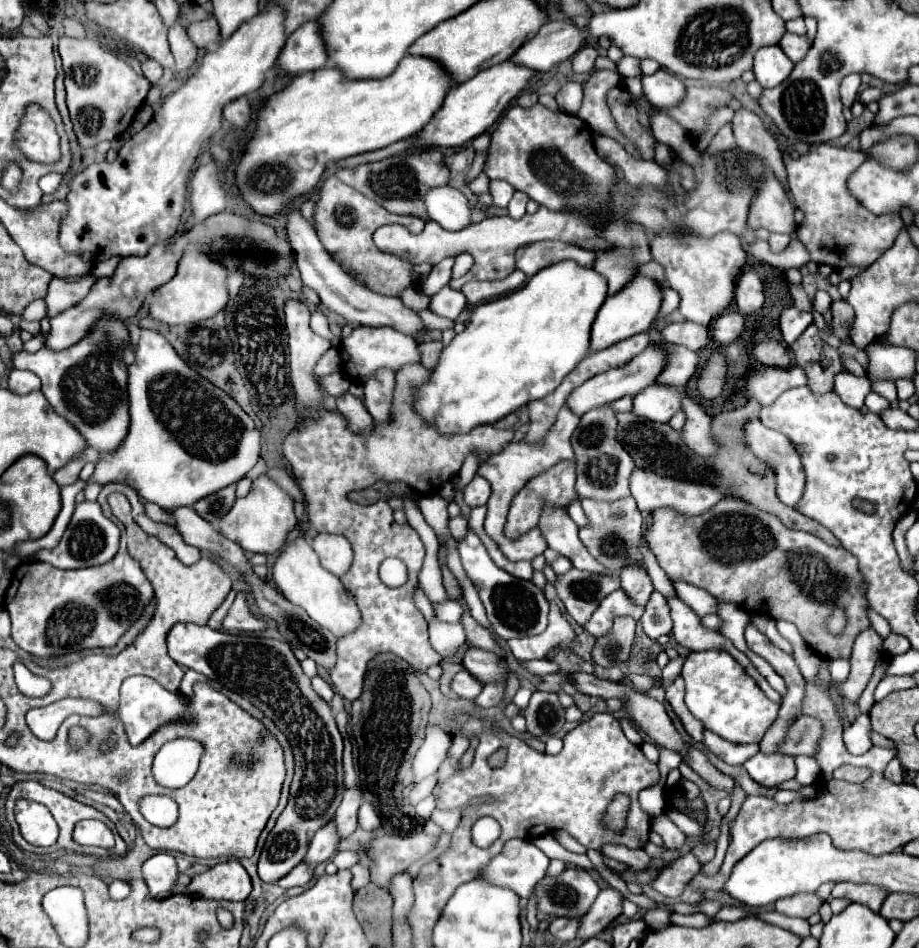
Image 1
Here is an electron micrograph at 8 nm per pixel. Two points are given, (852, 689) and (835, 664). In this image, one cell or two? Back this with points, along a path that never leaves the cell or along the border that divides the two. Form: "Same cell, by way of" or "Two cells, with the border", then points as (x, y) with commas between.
Two cells, with the border (832, 682), (842, 684), (844, 681), (848, 680), (850, 669), (852, 668), (849, 659)

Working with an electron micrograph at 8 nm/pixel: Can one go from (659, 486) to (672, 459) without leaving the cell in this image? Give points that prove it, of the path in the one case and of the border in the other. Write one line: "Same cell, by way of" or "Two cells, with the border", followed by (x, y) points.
Two cells, with the border (635, 468), (651, 470), (651, 472), (657, 473), (659, 476), (673, 477), (675, 480), (690, 480), (719, 489)

